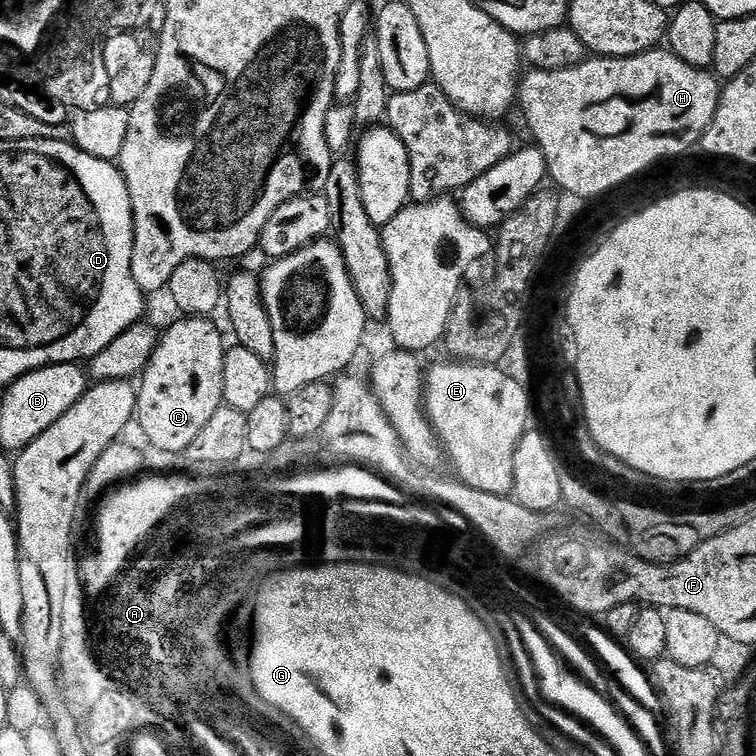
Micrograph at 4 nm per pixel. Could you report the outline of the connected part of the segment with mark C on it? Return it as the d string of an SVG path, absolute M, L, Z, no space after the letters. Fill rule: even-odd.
M180 318L177 324L169 326L156 341L156 349L150 362L138 380L136 394L135 423L140 423L140 432L160 452L182 454L194 442L196 435L210 422L214 410L224 404L222 390L222 366L226 345L221 336L221 329L212 325L208 318Z

